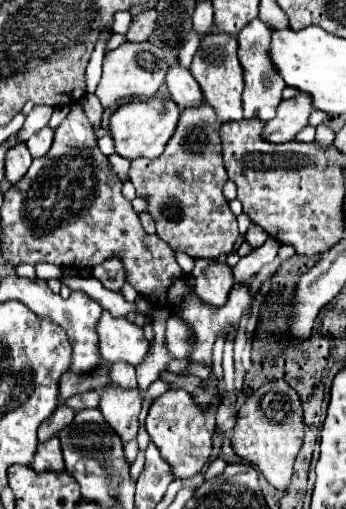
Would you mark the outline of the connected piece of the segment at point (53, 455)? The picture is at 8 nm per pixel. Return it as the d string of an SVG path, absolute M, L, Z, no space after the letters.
M52 437L46 443L38 445L38 451L32 461L32 469L36 473L46 473L46 471L64 471L64 461L62 461L62 451L60 451L60 441L58 437Z

